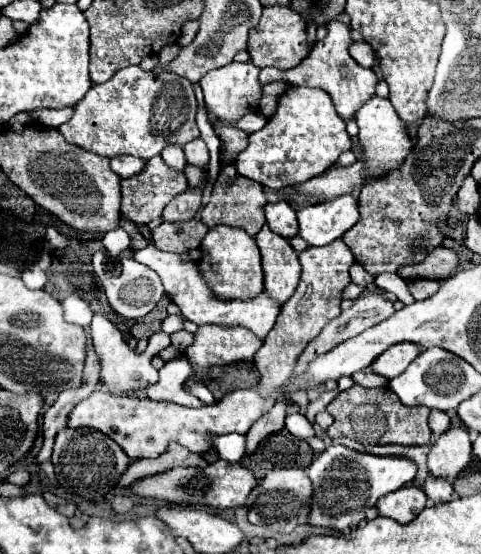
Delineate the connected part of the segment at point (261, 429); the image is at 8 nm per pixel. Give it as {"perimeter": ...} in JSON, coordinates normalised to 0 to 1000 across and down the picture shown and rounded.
{"perimeter":[[[580,720],[580,727],[568,731],[568,738],[547,749],[543,756],[534,756],[522,774],[514,778],[514,818],[526,818],[534,810],[534,803],[559,785],[559,782],[576,782],[588,774],[588,760],[593,760],[593,724]]]}

